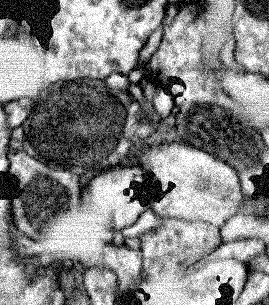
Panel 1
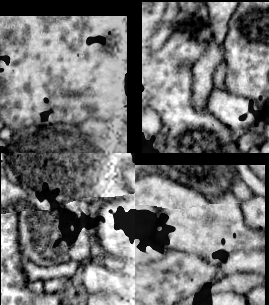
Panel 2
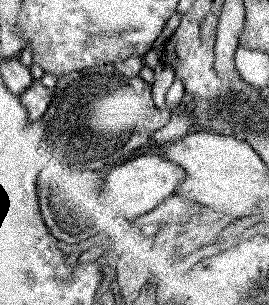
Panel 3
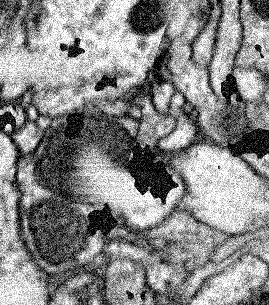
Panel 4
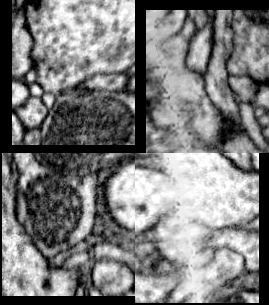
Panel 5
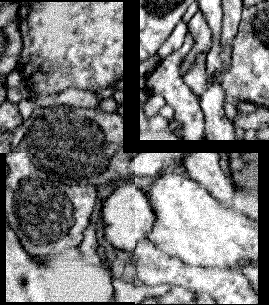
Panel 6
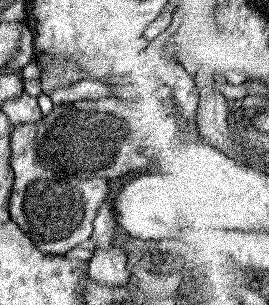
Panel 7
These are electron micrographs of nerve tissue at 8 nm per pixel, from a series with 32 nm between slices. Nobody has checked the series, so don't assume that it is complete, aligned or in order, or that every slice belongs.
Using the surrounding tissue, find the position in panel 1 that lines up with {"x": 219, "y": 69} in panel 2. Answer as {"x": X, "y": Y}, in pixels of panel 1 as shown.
{"x": 226, "y": 47}

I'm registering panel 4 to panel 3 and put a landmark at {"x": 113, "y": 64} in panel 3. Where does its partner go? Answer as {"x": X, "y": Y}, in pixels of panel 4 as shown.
{"x": 101, "y": 106}

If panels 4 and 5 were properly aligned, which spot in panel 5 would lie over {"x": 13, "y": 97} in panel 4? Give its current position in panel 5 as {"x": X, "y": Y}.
{"x": 16, "y": 77}

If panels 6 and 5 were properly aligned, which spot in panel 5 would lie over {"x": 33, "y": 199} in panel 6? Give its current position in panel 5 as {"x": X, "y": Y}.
{"x": 45, "y": 198}

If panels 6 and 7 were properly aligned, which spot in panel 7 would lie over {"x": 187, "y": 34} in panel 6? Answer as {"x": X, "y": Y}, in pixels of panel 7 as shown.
{"x": 176, "y": 13}

